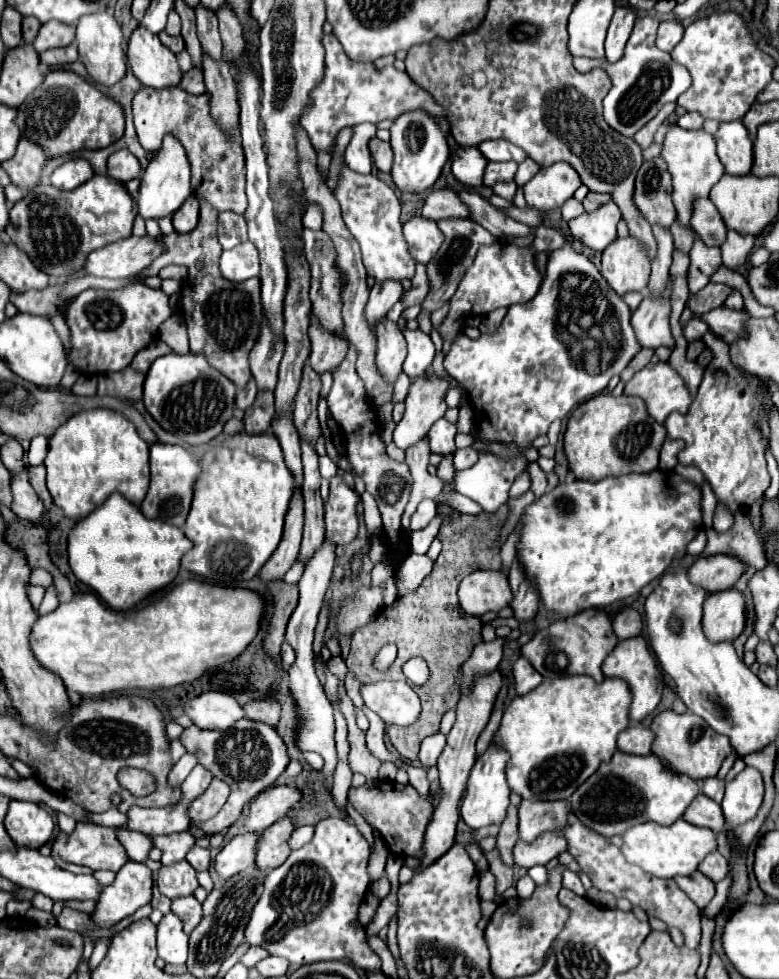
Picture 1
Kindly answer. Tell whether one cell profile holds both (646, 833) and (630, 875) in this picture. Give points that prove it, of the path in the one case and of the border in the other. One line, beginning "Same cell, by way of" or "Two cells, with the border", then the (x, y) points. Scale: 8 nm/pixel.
Two cells, with the border (619, 846), (622, 855), (629, 864), (634, 864), (641, 868), (642, 871), (648, 872), (657, 878), (674, 879)

